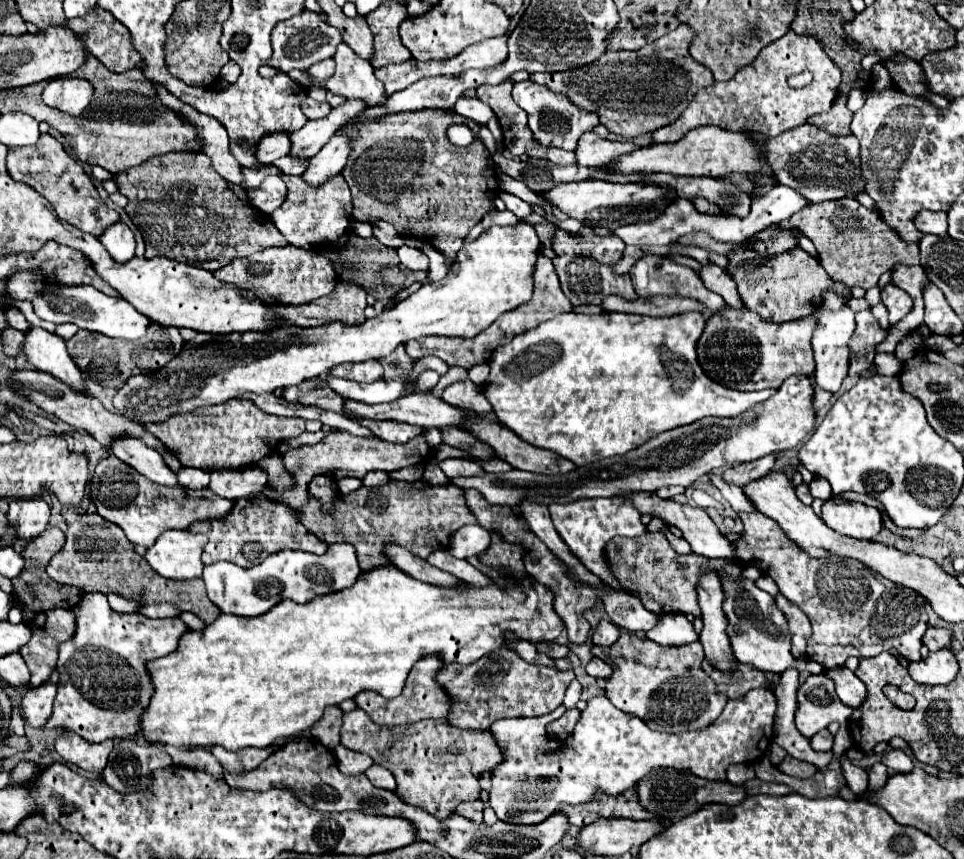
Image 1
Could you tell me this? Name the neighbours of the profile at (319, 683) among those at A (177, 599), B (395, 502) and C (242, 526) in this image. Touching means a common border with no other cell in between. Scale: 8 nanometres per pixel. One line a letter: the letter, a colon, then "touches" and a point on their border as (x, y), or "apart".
A: touches (215, 619)
B: touches (376, 567)
C: apart

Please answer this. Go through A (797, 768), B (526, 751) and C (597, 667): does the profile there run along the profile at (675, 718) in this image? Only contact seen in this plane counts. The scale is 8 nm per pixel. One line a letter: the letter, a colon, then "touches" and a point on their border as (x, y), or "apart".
A: apart
B: touches (660, 730)
C: touches (606, 663)

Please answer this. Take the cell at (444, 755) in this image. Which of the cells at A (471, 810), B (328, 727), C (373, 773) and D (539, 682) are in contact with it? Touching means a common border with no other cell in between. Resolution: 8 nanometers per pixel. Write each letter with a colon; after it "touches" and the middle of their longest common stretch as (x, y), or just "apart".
A: touches (465, 801)
B: touches (341, 727)
C: touches (389, 772)
D: touches (467, 728)

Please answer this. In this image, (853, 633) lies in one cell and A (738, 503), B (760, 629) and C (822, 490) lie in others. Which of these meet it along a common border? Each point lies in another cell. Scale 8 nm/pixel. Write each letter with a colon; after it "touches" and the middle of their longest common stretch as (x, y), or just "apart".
A: touches (746, 512)
B: touches (817, 662)
C: apart

